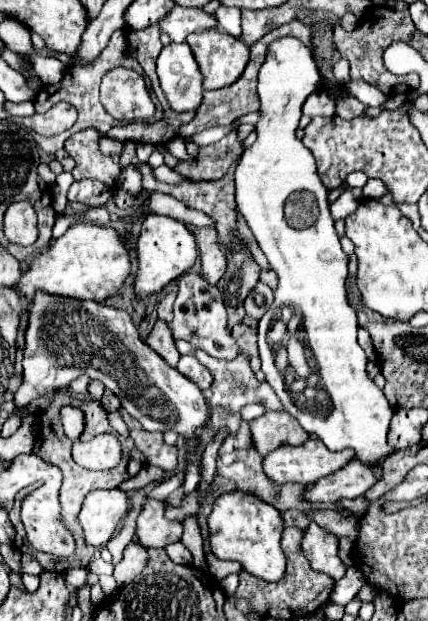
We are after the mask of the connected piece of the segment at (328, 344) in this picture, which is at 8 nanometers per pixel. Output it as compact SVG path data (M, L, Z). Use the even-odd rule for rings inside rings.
M280 37L278 41L268 43L266 59L264 59L264 65L260 67L260 73L258 73L258 97L260 97L260 121L256 123L258 139L250 149L244 149L244 153L240 157L240 163L236 167L236 205L238 205L238 211L242 213L242 217L246 219L250 231L254 233L260 249L268 257L272 269L278 273L280 283L274 291L276 299L274 299L272 307L278 309L282 305L288 305L292 309L302 311L302 315L304 315L304 329L306 329L306 335L308 335L310 349L316 357L320 385L326 391L326 393L322 393L324 397L320 395L318 399L312 399L314 407L296 407L296 401L292 399L290 391L286 389L284 377L280 375L280 371L274 363L274 351L270 349L268 339L266 339L266 335L270 331L270 313L266 313L262 317L262 321L258 323L258 351L260 351L262 371L266 375L266 381L270 383L270 387L280 397L284 409L292 417L298 419L298 423L302 425L304 431L318 435L324 441L324 445L332 451L352 449L354 459L358 459L360 463L366 463L370 467L378 467L378 465L382 465L382 461L388 455L394 453L392 445L388 443L390 419L394 415L394 409L390 407L384 393L374 385L374 381L366 373L366 353L358 345L358 339L356 339L358 319L356 319L356 311L348 303L348 291L346 291L348 255L340 247L338 233L334 229L334 219L330 217L328 191L326 191L326 187L322 185L322 181L316 173L316 161L314 161L312 153L296 137L298 121L302 117L302 105L308 99L308 95L312 95L318 89L318 83L320 83L320 73L318 73L318 67L314 63L312 49L308 45L304 45L296 37ZM294 191L308 191L316 197L320 215L318 215L314 225L304 227L304 229L294 229L286 223L284 201Z

